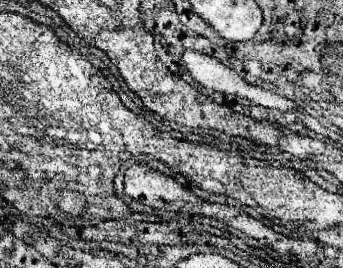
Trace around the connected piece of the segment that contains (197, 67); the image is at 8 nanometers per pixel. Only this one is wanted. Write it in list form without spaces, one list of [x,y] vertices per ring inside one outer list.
[[[187,50],[181,56],[181,62],[185,64],[191,78],[207,90],[221,92],[225,96],[245,98],[245,100],[251,100],[253,104],[263,106],[263,108],[281,110],[281,96],[273,94],[271,90],[263,90],[263,88],[247,84],[245,80],[241,80],[241,76],[235,70],[223,66],[213,56],[205,56],[195,50]]]

